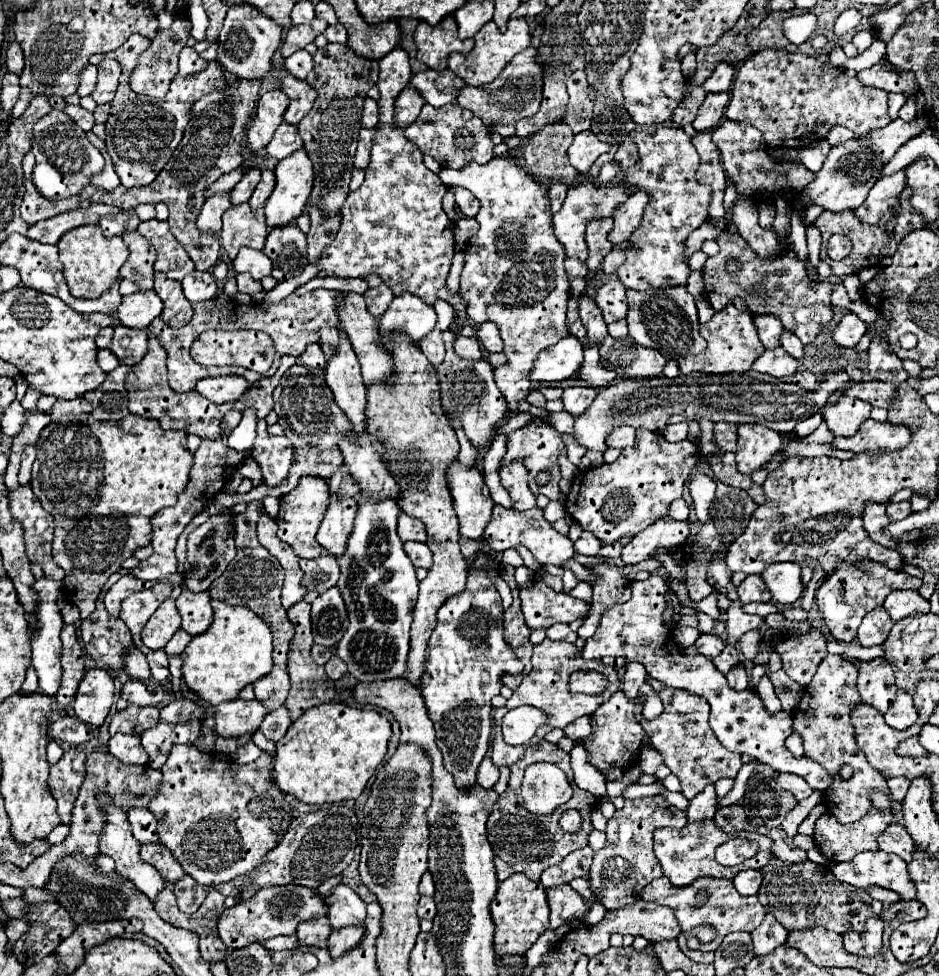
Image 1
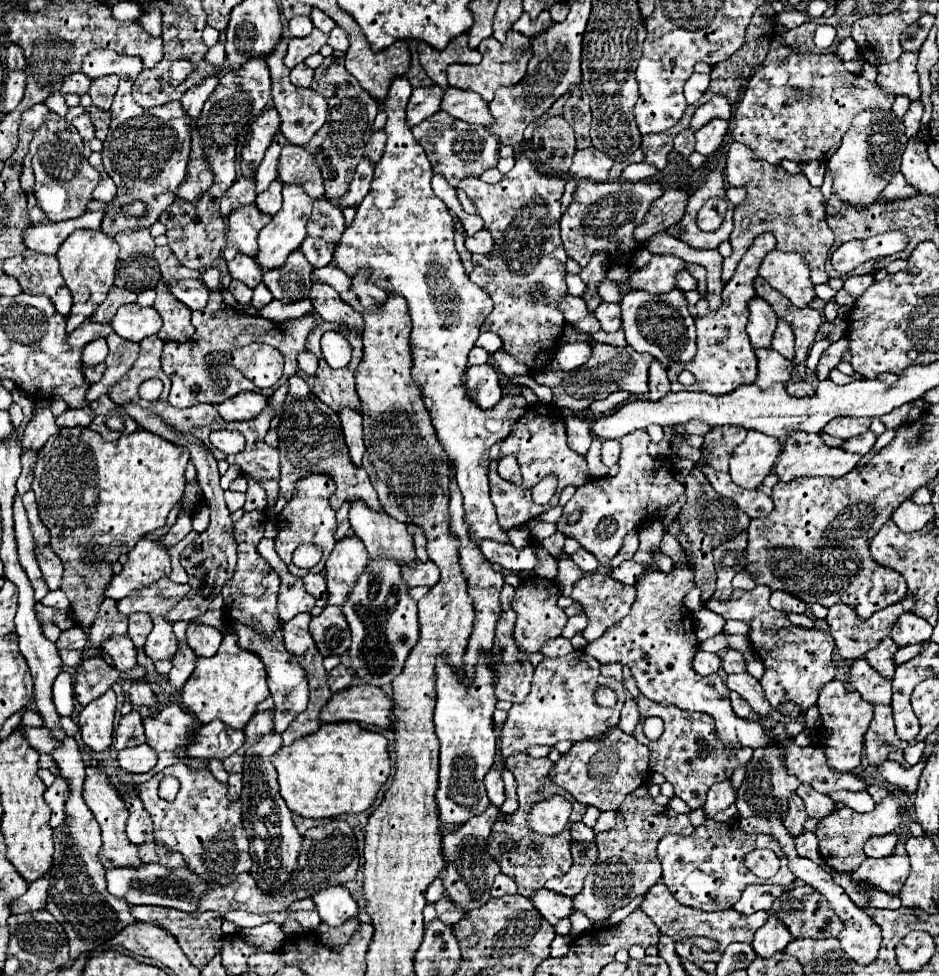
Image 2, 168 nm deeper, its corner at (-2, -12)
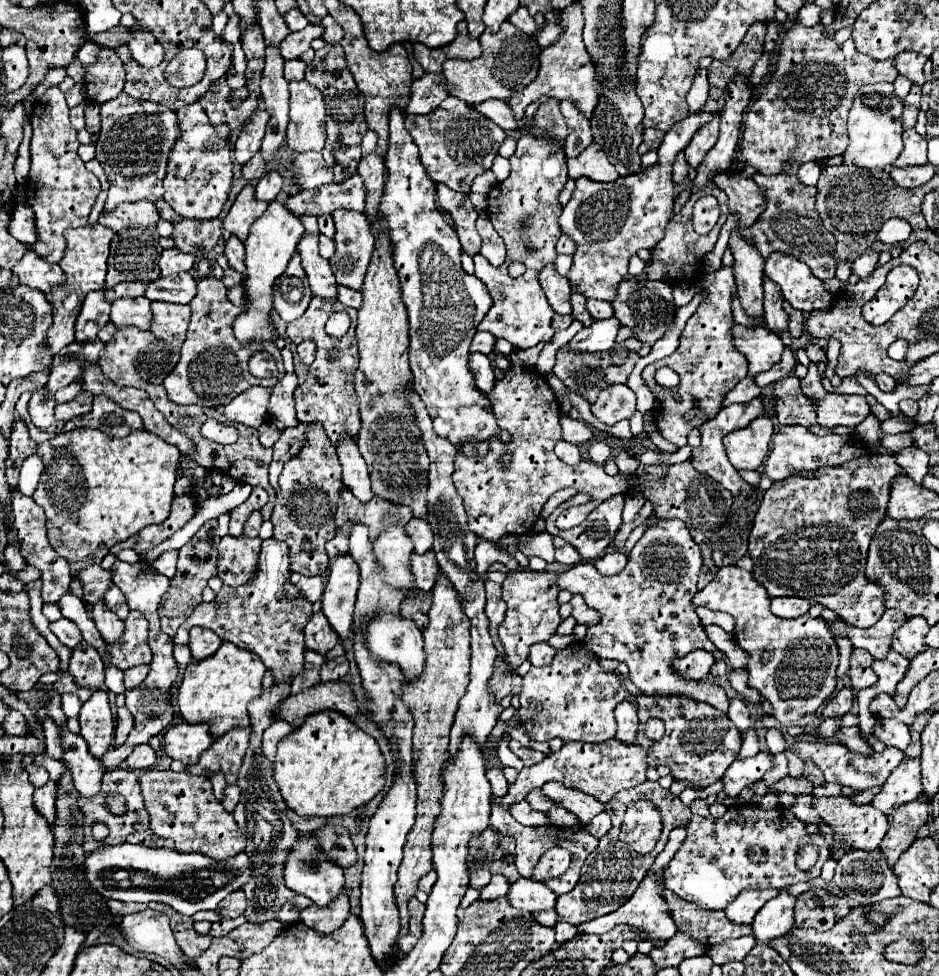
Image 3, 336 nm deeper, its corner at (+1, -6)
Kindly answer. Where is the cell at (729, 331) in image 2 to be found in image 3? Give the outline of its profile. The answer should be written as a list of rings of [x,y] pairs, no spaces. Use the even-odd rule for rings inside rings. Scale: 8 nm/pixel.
[[[722,267],[722,269],[706,275],[704,287],[708,289],[708,297],[698,305],[696,313],[688,319],[688,323],[682,331],[678,349],[670,357],[656,361],[642,371],[644,383],[654,393],[656,401],[660,401],[660,411],[658,411],[660,415],[656,415],[654,423],[656,423],[658,431],[662,433],[662,437],[672,441],[676,447],[684,447],[688,431],[694,427],[700,427],[704,421],[712,419],[712,415],[716,415],[716,411],[720,411],[726,393],[730,389],[734,389],[742,377],[746,377],[746,365],[748,365],[746,357],[740,351],[736,351],[736,347],[732,345],[732,335],[730,335],[730,327],[734,325],[730,299],[732,299],[732,293],[736,291],[736,281],[734,281],[732,269]],[[662,365],[674,369],[680,375],[680,383],[674,389],[660,387],[654,381],[654,373]],[[692,397],[698,397],[698,405],[694,405]],[[692,409],[700,409],[698,411],[700,415],[688,415],[688,413],[692,413]]]

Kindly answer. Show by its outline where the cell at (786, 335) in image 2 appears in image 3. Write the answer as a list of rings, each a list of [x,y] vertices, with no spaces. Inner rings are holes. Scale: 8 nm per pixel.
[[[764,275],[764,319],[772,331],[788,329],[788,315],[782,309],[782,301],[784,297],[780,295],[780,287]]]

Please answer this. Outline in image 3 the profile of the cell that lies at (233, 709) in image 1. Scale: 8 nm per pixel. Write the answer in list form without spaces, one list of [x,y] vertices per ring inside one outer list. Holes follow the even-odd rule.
[[[172,725],[168,733],[164,733],[164,749],[170,759],[182,761],[184,765],[194,765],[202,751],[212,745],[212,735],[208,725]]]

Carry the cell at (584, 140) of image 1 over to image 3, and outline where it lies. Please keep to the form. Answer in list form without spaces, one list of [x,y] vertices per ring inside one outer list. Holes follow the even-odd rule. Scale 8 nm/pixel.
[[[592,143],[582,151],[582,155],[568,159],[568,177],[574,181],[580,177],[588,177],[592,181],[612,183],[618,179],[618,171],[608,161],[602,147],[598,143]]]

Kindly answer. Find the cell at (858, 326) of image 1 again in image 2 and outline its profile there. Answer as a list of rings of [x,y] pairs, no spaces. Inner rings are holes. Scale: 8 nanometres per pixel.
[[[841,337],[839,341],[831,343],[831,347],[823,353],[821,361],[819,361],[819,367],[817,367],[817,377],[819,379],[827,379],[829,377],[829,371],[837,367],[837,363],[843,359],[843,353],[849,351],[849,341],[847,337]]]

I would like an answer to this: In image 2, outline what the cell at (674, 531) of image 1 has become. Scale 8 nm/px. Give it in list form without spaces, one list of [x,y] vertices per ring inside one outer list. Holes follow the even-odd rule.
[[[629,559],[629,561],[623,561],[619,567],[615,567],[611,571],[611,577],[615,581],[623,581],[627,585],[635,585],[635,581],[643,575],[643,571],[645,571],[643,563],[637,563],[637,561]]]

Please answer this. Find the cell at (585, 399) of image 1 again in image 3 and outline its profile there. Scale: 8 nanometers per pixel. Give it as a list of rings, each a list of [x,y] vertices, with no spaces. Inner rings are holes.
[[[558,441],[554,453],[556,453],[564,463],[568,463],[568,465],[576,465],[576,463],[580,463],[580,449],[578,449],[578,445],[574,445],[574,443]]]

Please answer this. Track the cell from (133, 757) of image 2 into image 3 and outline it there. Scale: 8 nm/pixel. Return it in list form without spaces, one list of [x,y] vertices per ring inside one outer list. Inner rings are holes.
[[[138,745],[134,747],[132,755],[126,759],[128,769],[150,769],[156,763],[156,753],[150,745]]]

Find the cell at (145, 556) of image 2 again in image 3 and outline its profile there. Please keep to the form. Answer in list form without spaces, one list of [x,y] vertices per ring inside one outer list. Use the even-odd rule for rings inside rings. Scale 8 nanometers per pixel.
[[[92,565],[92,567],[84,567],[82,571],[74,573],[74,577],[82,583],[84,589],[84,601],[88,605],[94,605],[98,599],[104,597],[104,593],[108,591],[108,587],[112,585],[112,573],[102,569],[100,565]]]

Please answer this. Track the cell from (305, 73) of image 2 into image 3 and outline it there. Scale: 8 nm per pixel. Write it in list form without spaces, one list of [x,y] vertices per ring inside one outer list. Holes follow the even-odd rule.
[[[294,59],[294,61],[284,63],[284,79],[288,79],[288,81],[304,79],[304,73],[306,73],[306,63],[304,61]]]

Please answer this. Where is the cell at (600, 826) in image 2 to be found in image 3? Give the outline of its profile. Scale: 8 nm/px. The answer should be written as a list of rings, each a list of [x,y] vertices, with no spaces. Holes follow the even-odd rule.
[[[604,811],[604,813],[596,815],[596,817],[594,817],[590,823],[586,823],[584,827],[586,827],[586,831],[588,831],[590,835],[594,835],[596,839],[600,839],[604,833],[608,833],[608,831],[610,831],[612,823],[610,823],[610,817],[608,817],[608,813]]]

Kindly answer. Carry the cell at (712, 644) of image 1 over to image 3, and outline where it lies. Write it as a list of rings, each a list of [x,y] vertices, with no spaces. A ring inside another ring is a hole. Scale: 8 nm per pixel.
[[[696,649],[690,655],[684,655],[680,659],[676,659],[676,663],[672,663],[672,669],[678,675],[684,675],[684,679],[692,679],[692,681],[700,681],[702,677],[708,675],[710,667],[714,663],[712,653]]]

